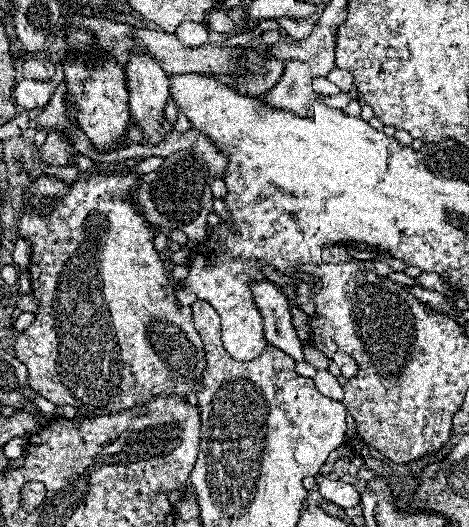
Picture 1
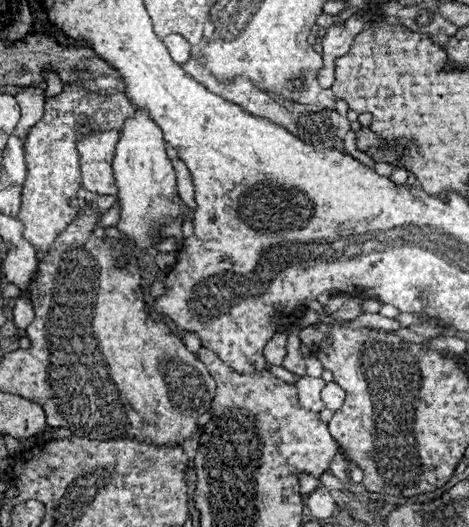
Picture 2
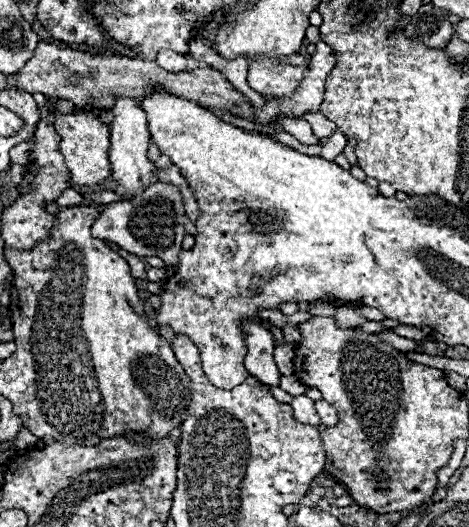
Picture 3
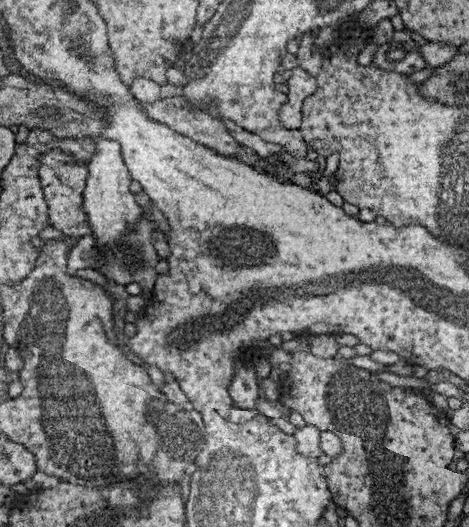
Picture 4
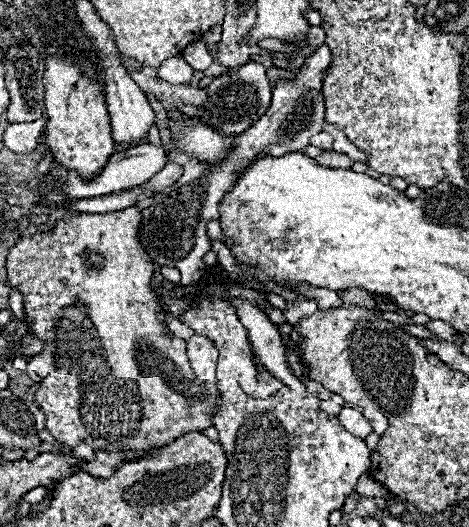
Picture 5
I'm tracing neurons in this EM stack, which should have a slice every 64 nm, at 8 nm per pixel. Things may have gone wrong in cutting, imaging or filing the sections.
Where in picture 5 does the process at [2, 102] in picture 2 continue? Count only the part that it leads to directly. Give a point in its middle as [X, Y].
[22, 138]

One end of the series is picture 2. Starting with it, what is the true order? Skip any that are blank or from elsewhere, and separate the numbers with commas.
2, 4, 3, 1, 5

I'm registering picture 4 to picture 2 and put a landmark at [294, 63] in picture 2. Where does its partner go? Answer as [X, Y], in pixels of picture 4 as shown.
[261, 105]

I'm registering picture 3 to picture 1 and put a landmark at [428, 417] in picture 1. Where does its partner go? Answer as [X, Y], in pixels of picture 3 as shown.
[413, 466]

